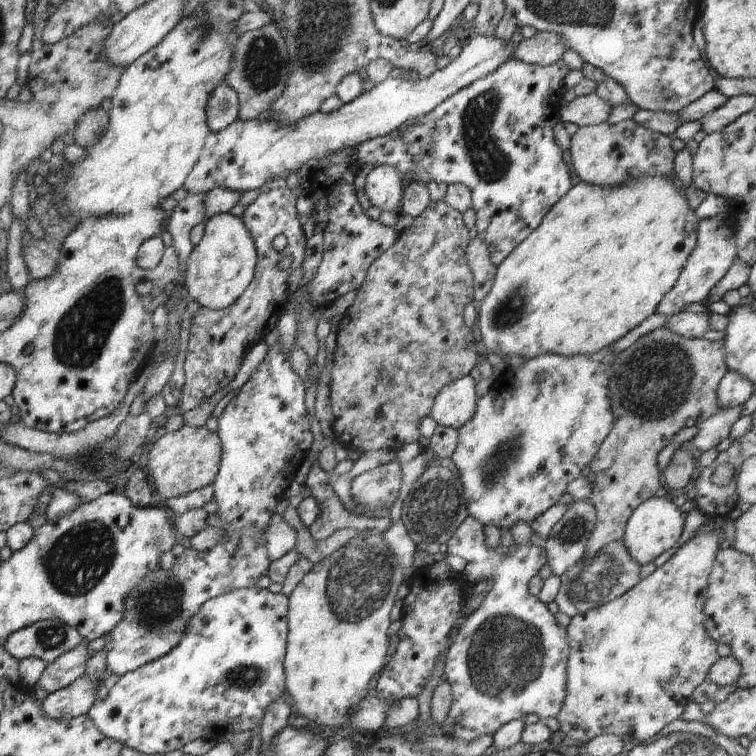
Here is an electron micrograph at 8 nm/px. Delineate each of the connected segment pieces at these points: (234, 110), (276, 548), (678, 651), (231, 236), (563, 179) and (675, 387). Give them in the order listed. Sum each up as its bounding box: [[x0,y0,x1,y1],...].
[[206,80,238,132],[264,513,297,562],[555,532,720,744],[185,213,257,310],[354,59,572,267],[577,328,728,565]]

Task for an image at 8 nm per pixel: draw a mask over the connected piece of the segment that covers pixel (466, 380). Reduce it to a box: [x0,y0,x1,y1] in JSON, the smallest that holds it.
[429,375,479,429]

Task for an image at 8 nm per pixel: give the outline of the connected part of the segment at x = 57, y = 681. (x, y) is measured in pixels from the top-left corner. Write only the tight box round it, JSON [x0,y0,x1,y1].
[34,642,90,694]

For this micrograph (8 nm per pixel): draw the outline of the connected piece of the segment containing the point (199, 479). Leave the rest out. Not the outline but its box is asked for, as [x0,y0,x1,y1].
[148,426,222,499]

